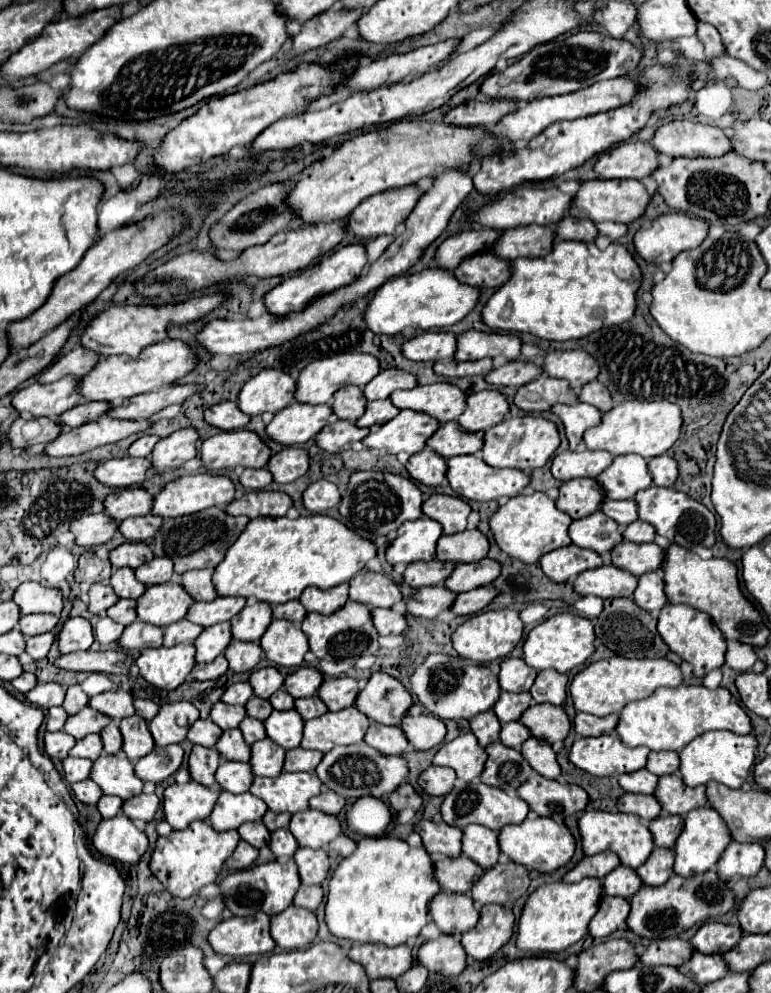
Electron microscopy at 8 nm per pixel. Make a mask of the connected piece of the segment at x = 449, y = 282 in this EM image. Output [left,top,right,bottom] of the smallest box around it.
[362,268,480,336]

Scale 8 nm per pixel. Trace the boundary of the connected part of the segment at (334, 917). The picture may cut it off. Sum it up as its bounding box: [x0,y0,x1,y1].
[324,836,438,946]

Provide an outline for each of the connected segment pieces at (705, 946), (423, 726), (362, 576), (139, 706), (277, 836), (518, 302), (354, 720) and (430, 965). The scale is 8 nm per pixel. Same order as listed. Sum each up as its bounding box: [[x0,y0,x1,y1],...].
[[690,922,742,954],[400,714,446,750],[350,572,402,608],[134,698,158,720],[270,830,298,858],[482,240,642,342],[300,706,370,752],[416,934,466,976]]

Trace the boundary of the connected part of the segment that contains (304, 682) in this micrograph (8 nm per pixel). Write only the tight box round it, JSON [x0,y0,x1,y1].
[284,666,322,698]

